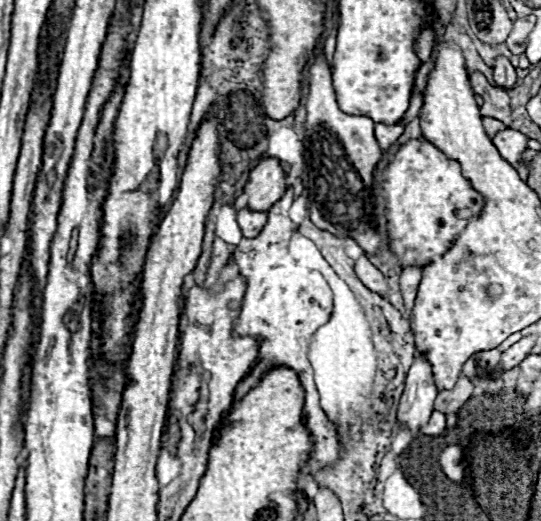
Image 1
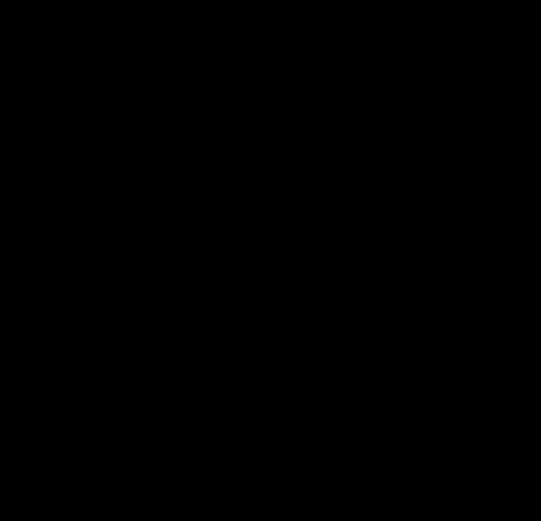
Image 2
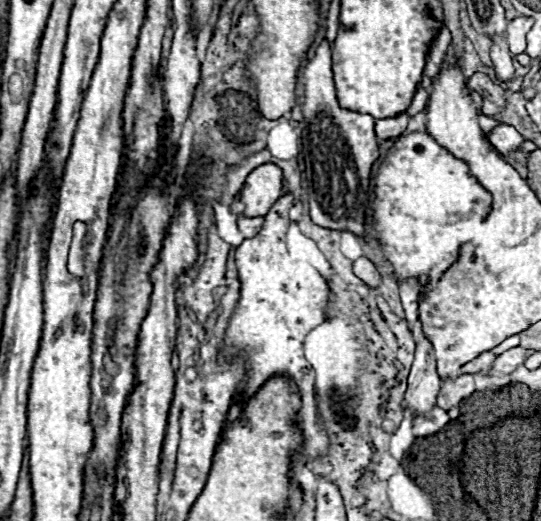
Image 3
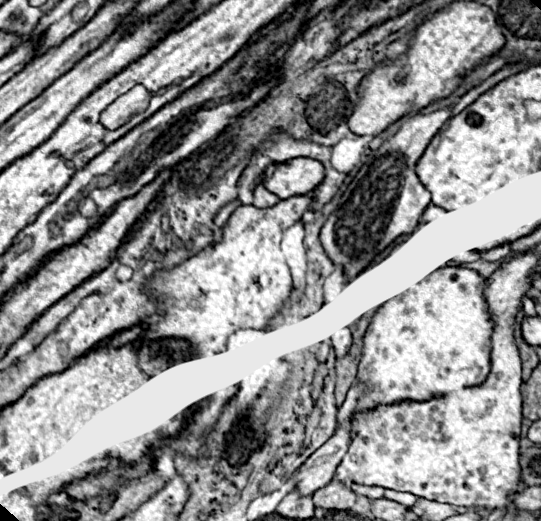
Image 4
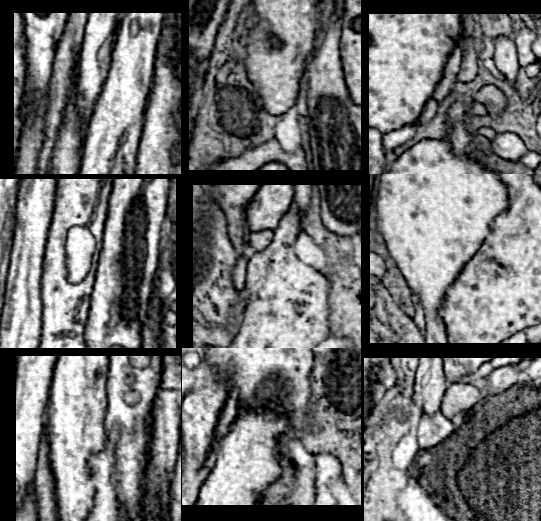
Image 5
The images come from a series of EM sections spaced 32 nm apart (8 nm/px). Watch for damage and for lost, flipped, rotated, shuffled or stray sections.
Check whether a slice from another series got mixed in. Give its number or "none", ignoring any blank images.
none

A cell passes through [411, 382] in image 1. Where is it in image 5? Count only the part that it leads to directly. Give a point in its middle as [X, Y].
[437, 193]

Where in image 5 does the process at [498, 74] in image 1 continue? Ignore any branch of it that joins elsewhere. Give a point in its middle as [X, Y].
[506, 59]

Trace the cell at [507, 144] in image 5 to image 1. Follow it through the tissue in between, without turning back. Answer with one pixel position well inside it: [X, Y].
[511, 143]

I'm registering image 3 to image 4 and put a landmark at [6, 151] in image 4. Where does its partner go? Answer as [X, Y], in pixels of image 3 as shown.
[22, 361]

